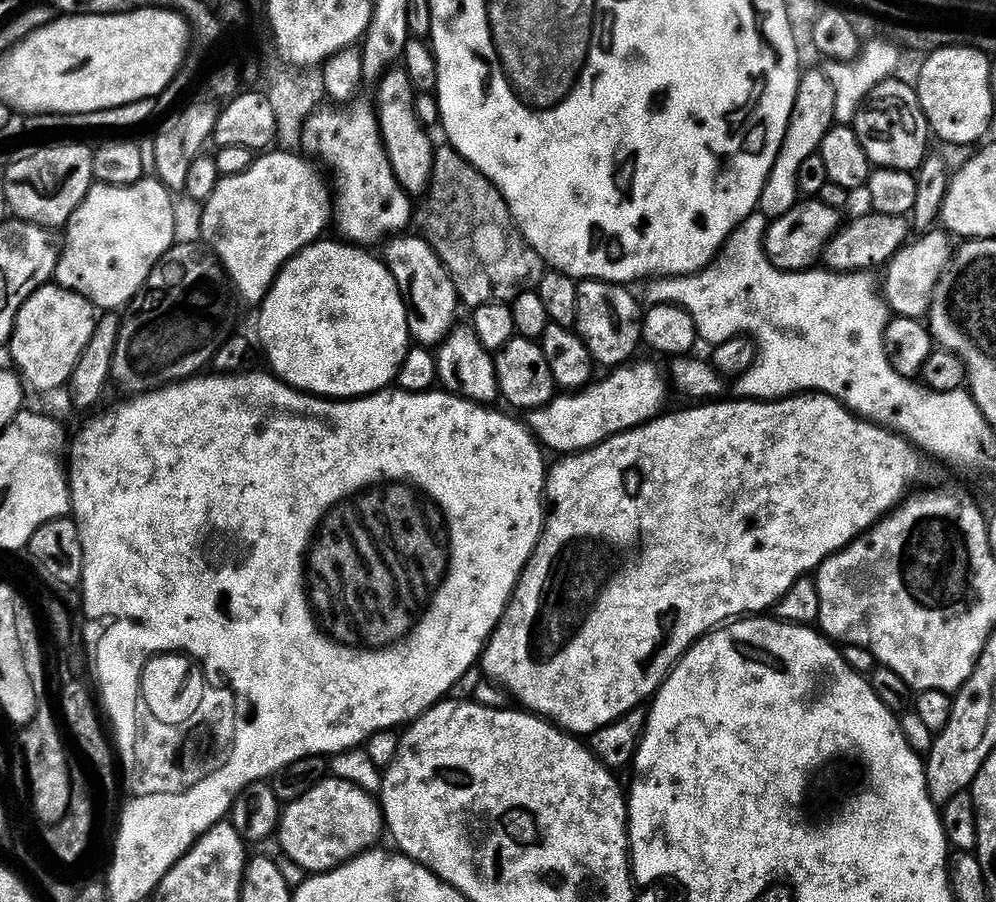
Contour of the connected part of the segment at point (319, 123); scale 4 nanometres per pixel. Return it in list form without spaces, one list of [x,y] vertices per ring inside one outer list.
[[[360,103],[347,110],[340,106],[316,110],[304,126],[303,139],[310,151],[333,164],[340,175],[340,193],[334,196],[334,224],[340,227],[339,235],[357,246],[372,246],[368,244],[387,241],[393,234],[403,233],[411,220],[413,223],[414,200],[396,181],[380,134],[377,109],[371,103]]]

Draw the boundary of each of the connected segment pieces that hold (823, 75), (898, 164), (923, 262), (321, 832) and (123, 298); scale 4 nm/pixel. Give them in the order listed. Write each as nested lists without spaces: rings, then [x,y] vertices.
[[[812,68],[803,73],[798,86],[798,94],[794,102],[794,110],[790,114],[790,122],[786,130],[786,138],[778,150],[778,158],[766,178],[766,186],[760,195],[759,211],[769,218],[784,216],[791,208],[796,207],[801,199],[798,190],[798,169],[806,158],[817,155],[826,138],[826,134],[837,123],[834,110],[834,86],[830,82],[827,71]]]
[[[900,78],[882,81],[869,96],[865,96],[864,105],[856,112],[854,127],[862,150],[866,150],[869,162],[876,168],[915,173],[924,163],[924,157],[929,155],[928,120],[916,97],[915,87],[911,83],[903,84]]]
[[[928,230],[921,236],[924,236],[921,240],[913,239],[897,252],[887,265],[888,277],[882,280],[882,292],[889,309],[896,316],[909,316],[915,320],[927,317],[936,283],[948,269],[948,262],[954,251],[953,237],[943,230]]]
[[[325,778],[281,811],[278,841],[285,857],[304,868],[305,873],[319,874],[331,872],[360,853],[375,849],[385,832],[384,813],[373,793],[350,781]]]
[[[156,178],[130,186],[97,183],[67,222],[56,261],[55,283],[85,296],[97,309],[127,309],[143,293],[152,269],[177,243],[172,199],[167,185]]]

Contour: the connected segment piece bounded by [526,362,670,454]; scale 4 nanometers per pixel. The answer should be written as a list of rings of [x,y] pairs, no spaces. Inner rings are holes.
[[[636,363],[617,367],[605,380],[597,379],[578,392],[557,395],[543,408],[531,409],[526,416],[528,429],[549,453],[575,454],[656,419],[670,391],[669,381],[654,365]]]

